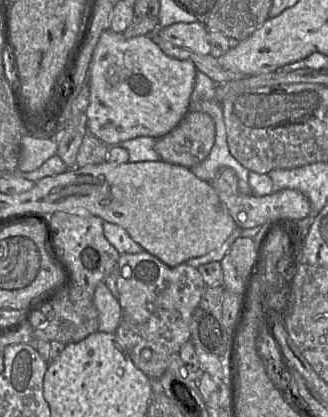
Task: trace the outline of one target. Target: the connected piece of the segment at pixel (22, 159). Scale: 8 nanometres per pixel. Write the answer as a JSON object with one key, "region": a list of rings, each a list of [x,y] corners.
{"region":[[[27,133],[21,139],[18,169],[22,172],[32,172],[55,155],[57,150],[58,143],[55,138]]]}

